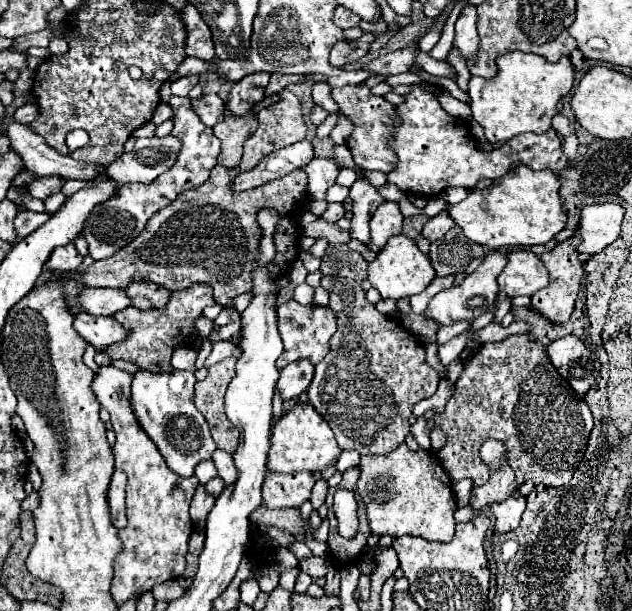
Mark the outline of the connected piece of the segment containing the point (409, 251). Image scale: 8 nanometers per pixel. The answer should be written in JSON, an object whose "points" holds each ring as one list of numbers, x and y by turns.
{"points":[[402,234,392,236,388,240,388,244,384,246,384,250,380,250,376,260,368,266,368,280,382,294,382,298,394,298,394,300,410,298,418,292,422,292,434,278,436,278,436,272,430,264,430,258,418,250,414,240,410,240]]}

